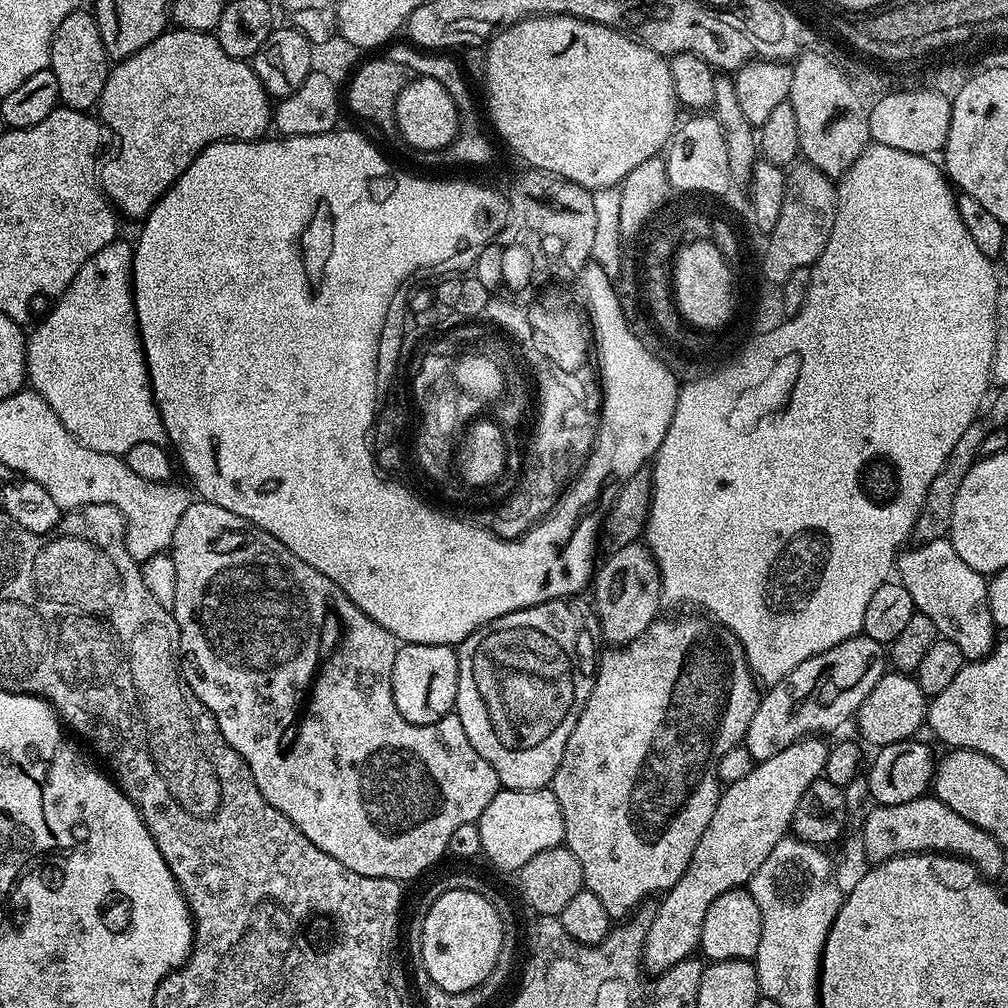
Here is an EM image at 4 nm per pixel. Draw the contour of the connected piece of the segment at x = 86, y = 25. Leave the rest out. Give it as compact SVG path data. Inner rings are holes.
M74 11L62 20L53 34L49 54L52 73L54 78L58 78L60 104L79 112L88 112L99 105L110 71L110 61L104 49L102 34L98 30L98 22L89 11L84 11Z

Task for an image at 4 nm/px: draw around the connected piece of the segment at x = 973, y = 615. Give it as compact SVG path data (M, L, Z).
M951 539L925 540L915 546L917 548L905 547L899 553L894 572L899 583L910 590L916 611L926 614L939 635L962 650L965 661L984 659L998 640L998 629L992 622L988 605L985 573L966 566L966 562L958 558L958 550L954 550Z

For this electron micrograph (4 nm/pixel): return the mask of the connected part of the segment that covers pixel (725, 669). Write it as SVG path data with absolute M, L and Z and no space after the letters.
M680 616L677 620L658 618L638 638L628 644L613 647L608 650L612 652L606 653L605 656L603 653L599 657L590 698L574 730L570 730L562 762L550 785L550 790L558 798L558 806L562 810L564 844L582 866L584 888L596 895L598 902L606 906L609 917L616 922L631 916L641 904L652 898L655 892L667 892L674 886L674 882L678 882L678 878L682 878L694 854L694 846L698 846L698 838L702 838L706 826L710 826L710 818L714 818L714 810L720 801L722 785L716 779L716 762L722 754L726 754L726 750L737 747L743 741L750 726L750 718L754 718L754 710L758 710L760 705L761 689L752 669L748 667L744 647L740 645L736 635L727 628L717 627L711 619L700 616Z

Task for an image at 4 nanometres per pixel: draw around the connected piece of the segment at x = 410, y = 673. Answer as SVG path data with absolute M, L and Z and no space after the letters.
M404 644L397 647L396 657L392 663L392 697L398 706L398 714L406 718L411 724L437 724L439 720L453 711L456 702L456 691L458 690L458 652L455 647L446 644Z

